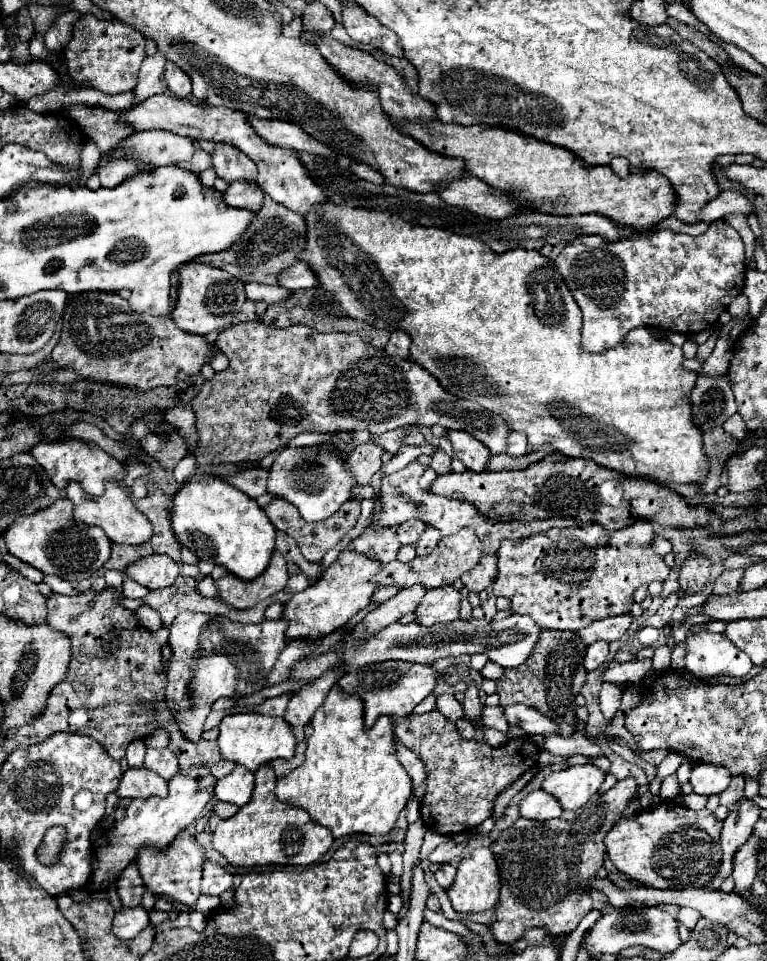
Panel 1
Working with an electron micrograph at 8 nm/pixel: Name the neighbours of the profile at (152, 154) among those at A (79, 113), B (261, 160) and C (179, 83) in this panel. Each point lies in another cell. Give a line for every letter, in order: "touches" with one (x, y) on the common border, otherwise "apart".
A: touches (118, 144)
B: touches (166, 131)
C: apart

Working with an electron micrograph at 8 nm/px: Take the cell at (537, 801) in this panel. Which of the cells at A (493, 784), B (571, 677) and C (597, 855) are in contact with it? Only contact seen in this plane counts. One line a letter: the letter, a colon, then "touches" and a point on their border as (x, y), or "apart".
A: apart
B: apart
C: touches (537, 819)

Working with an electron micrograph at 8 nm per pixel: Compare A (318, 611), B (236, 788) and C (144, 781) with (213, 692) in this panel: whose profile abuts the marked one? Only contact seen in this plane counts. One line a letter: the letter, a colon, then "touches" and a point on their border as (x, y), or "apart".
A: touches (285, 628)
B: apart
C: apart

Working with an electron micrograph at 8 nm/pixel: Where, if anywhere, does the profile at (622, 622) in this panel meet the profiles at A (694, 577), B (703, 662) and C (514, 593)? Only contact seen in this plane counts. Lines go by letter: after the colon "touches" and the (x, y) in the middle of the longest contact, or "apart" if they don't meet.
A: apart
B: apart
C: touches (602, 619)

